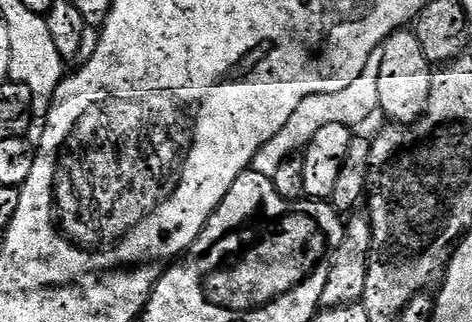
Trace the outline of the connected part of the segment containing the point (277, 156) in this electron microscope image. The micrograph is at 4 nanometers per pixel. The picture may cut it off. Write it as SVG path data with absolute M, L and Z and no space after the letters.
M381 50L374 51L372 57L368 57L368 65L364 65L364 73L360 73L360 77L356 77L356 81L352 81L352 85L345 89L340 89L337 93L316 93L312 97L304 97L304 101L300 101L300 106L294 110L292 117L288 117L284 129L280 129L280 133L276 133L276 137L271 137L265 145L260 145L260 153L256 153L252 169L256 173L264 173L264 177L270 179L272 173L276 173L277 167L283 163L284 157L292 157L292 153L302 151L310 144L312 137L316 137L316 133L324 129L324 125L344 125L358 129L365 119L373 117L374 111L376 115L379 110L378 77L381 56Z

